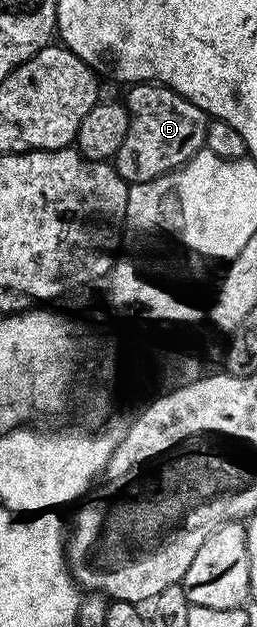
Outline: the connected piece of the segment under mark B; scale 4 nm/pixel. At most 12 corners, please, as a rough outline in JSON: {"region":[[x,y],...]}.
{"region":[[156,82],[128,87],[130,184],[178,170],[205,149],[210,117]]}

